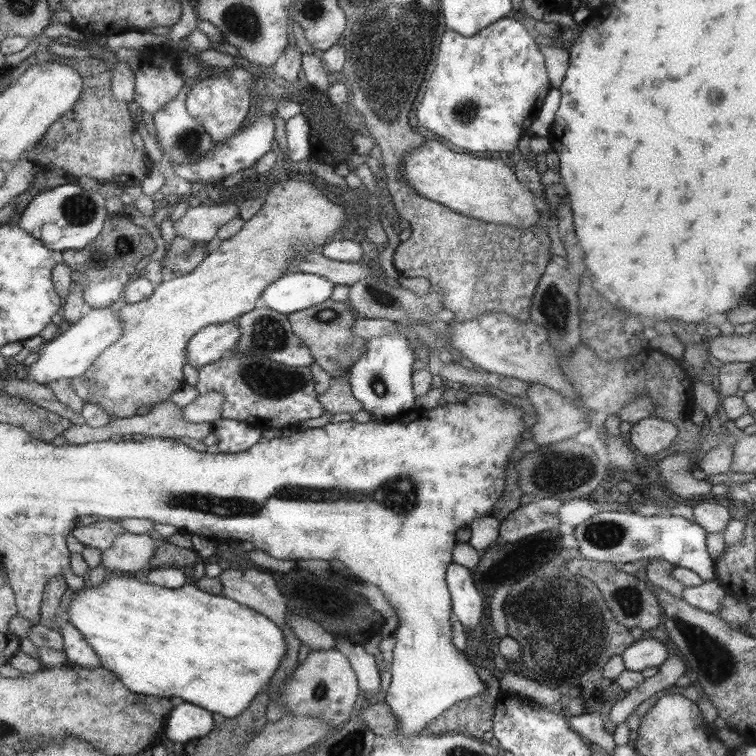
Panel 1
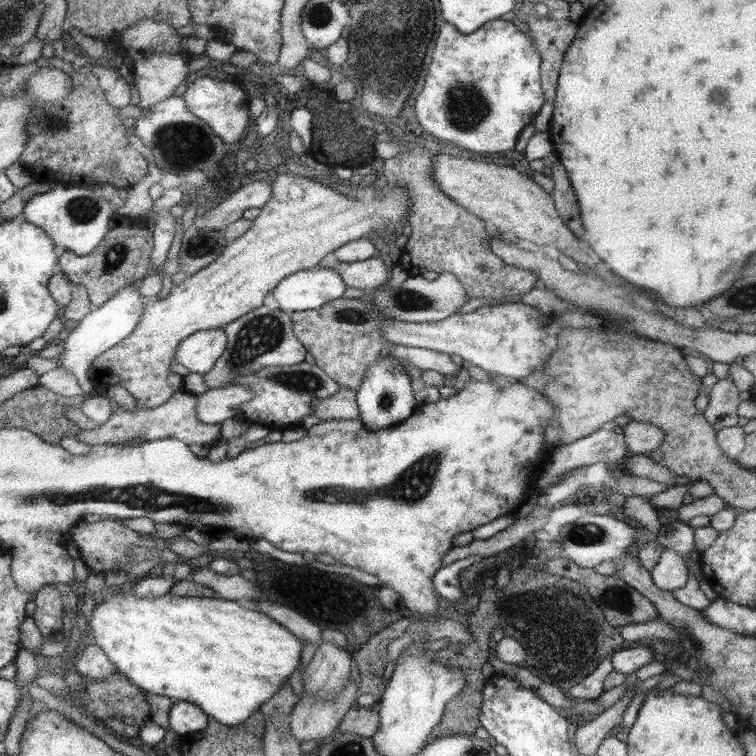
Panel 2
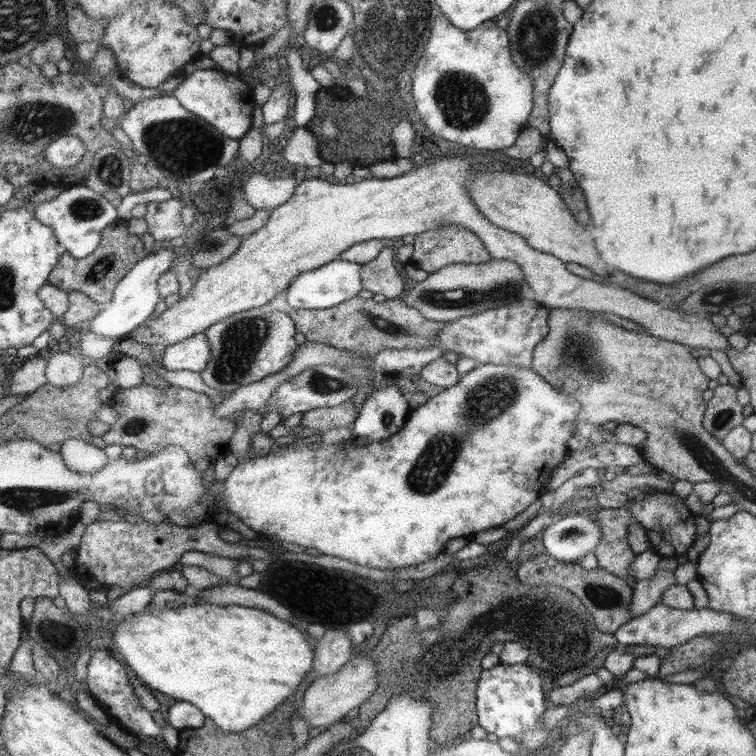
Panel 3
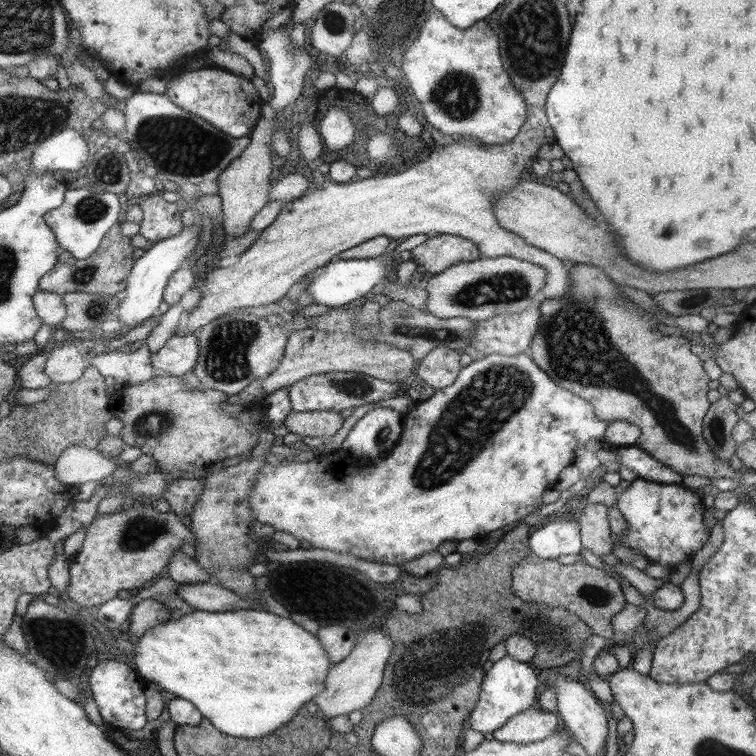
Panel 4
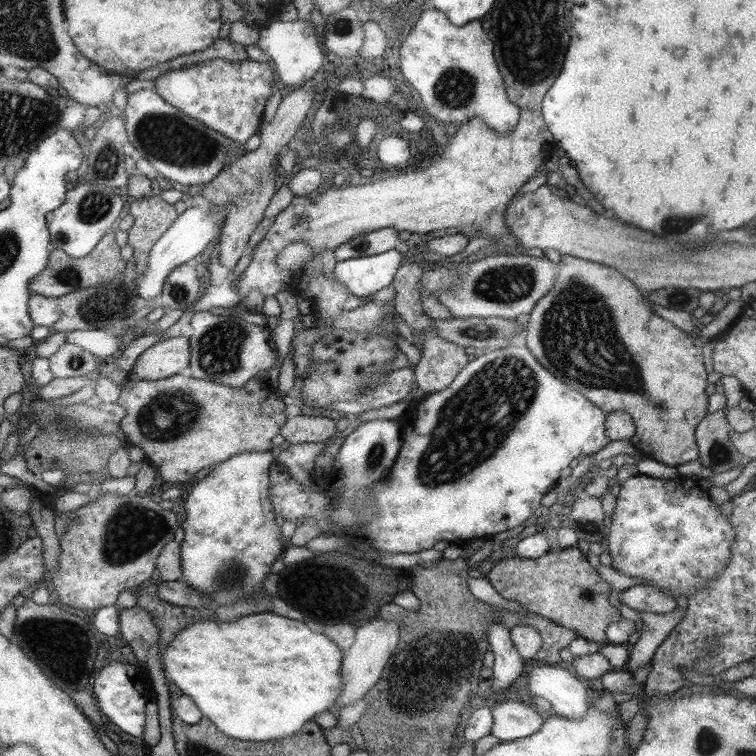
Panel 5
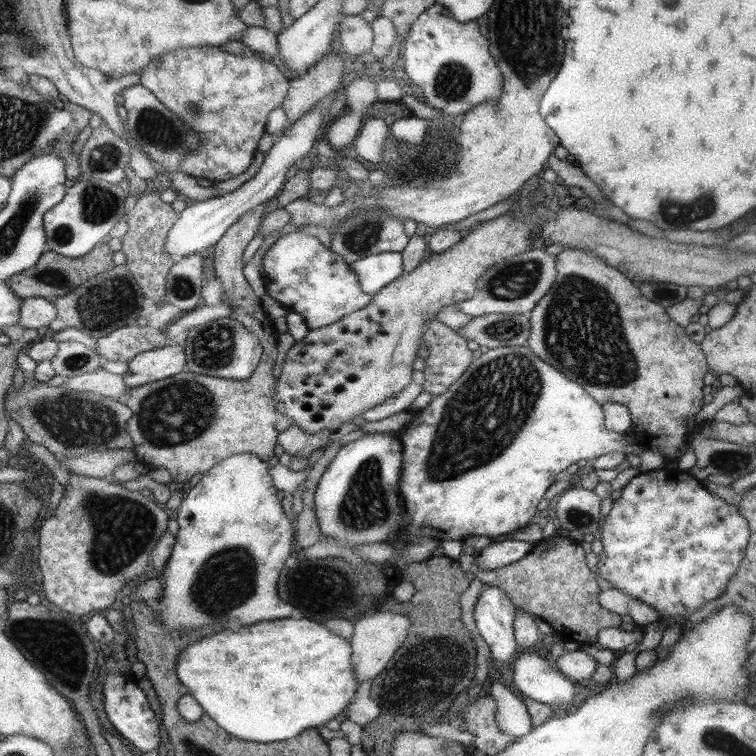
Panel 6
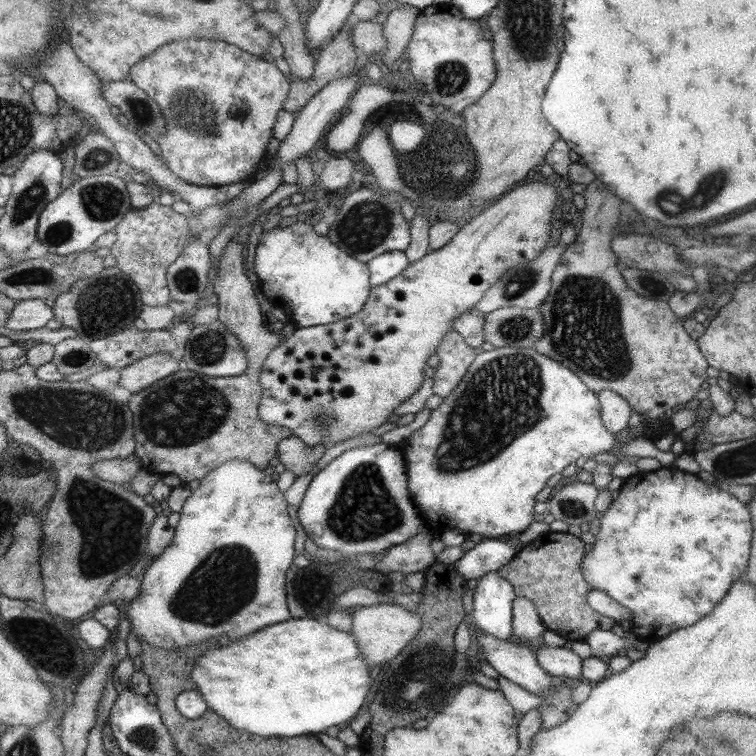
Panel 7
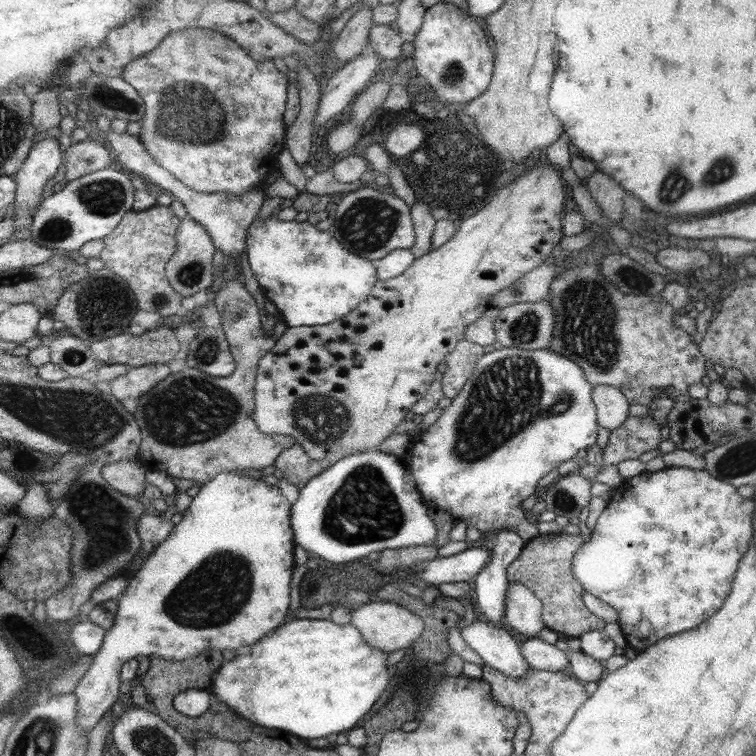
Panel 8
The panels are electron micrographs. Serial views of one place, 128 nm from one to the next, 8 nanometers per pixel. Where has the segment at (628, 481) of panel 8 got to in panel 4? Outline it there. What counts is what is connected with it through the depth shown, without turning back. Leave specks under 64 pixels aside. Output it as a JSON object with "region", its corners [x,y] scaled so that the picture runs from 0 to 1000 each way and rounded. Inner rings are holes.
{"region":[[[845,632],[837,634],[833,642],[823,649],[817,649],[816,663],[812,668],[817,677],[827,685],[827,706],[816,712],[824,722],[837,726],[848,733],[858,746],[880,746],[889,754],[899,743],[911,742],[911,738],[933,720],[935,704],[930,698],[930,683],[927,683],[927,667],[914,647],[899,640],[868,640],[864,636],[853,636]]]}

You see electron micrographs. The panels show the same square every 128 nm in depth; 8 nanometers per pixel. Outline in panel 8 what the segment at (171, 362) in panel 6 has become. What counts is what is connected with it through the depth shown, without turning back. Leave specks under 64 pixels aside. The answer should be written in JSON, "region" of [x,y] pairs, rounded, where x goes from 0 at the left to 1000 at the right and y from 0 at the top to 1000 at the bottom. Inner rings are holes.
{"region":[[[197,481],[173,485],[163,497],[142,505],[149,524],[159,533],[165,529],[181,529],[225,495],[220,481]]]}

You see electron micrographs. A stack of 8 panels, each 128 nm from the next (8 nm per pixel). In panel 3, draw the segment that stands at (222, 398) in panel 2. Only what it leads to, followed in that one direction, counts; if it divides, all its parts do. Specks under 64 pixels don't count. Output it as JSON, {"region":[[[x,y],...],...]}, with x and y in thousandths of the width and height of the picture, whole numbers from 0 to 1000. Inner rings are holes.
{"region":[[[403,450],[402,454],[390,460],[388,475],[385,480],[373,491],[366,492],[364,496],[353,497],[351,501],[343,503],[339,508],[327,508],[325,511],[312,513],[310,519],[302,521],[302,526],[288,536],[283,537],[283,545],[290,552],[303,553],[303,550],[313,546],[315,544],[329,542],[345,542],[351,534],[358,528],[361,516],[378,505],[381,500],[386,500],[398,492],[403,487],[415,487],[417,484],[439,484],[442,481],[452,481],[452,484],[463,484],[463,481],[479,481],[480,476],[456,466],[456,463],[446,463],[446,460],[438,460],[438,458],[430,458],[430,455],[419,455],[419,452],[409,452]]]}

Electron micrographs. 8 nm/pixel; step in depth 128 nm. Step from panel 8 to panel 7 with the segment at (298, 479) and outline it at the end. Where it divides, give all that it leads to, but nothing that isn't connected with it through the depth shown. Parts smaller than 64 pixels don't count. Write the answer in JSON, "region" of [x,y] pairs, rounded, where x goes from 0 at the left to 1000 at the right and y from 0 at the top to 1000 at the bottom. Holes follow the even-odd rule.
{"region":[[[385,577],[366,586],[366,594],[369,612],[390,631],[409,626],[430,597],[430,591],[409,591]]]}

